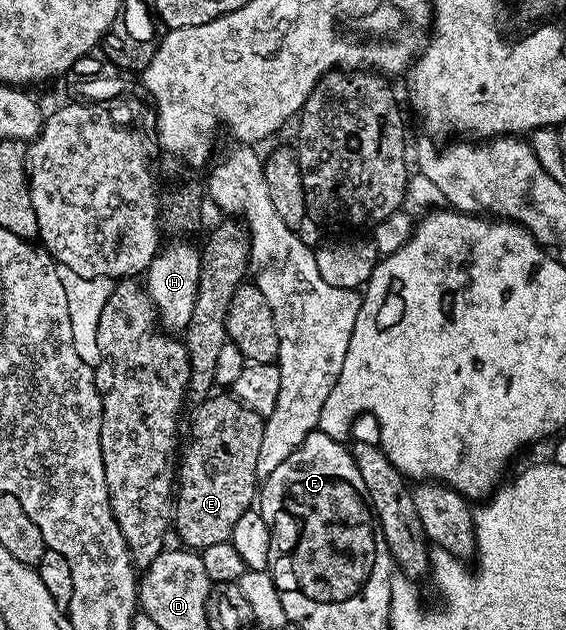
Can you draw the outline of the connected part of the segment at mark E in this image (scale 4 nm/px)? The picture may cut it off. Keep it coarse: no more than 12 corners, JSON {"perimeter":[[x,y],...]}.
{"perimeter":[[231,393],[194,408],[173,531],[230,540],[253,507],[263,416]]}

